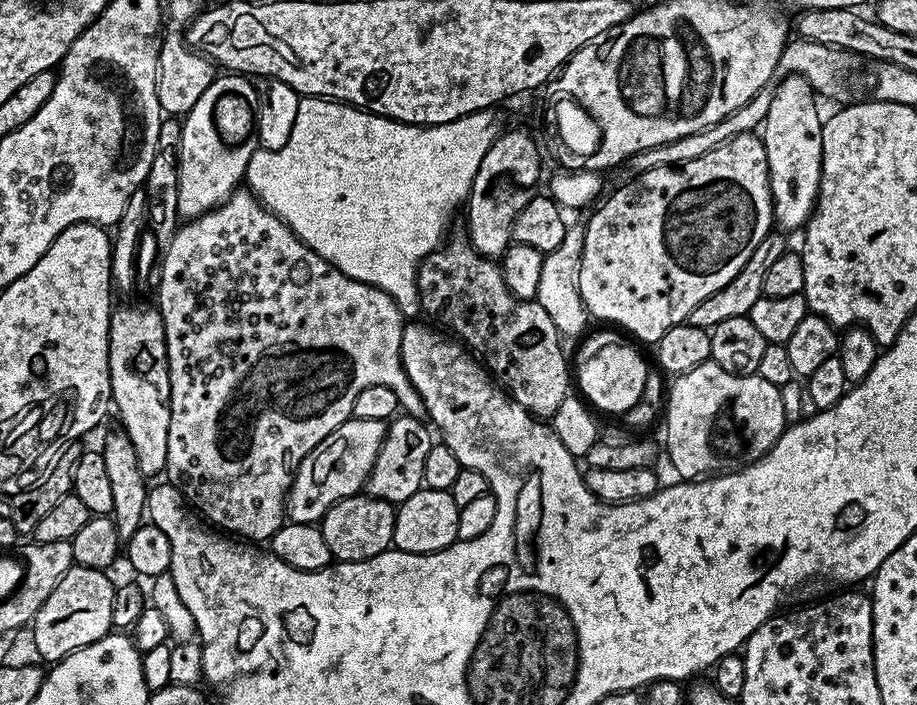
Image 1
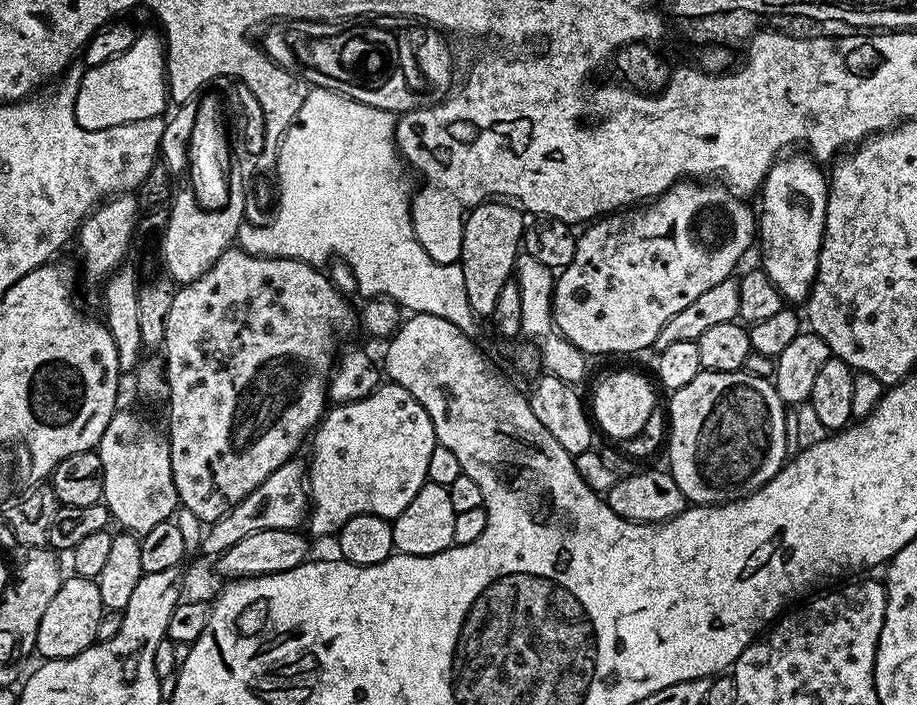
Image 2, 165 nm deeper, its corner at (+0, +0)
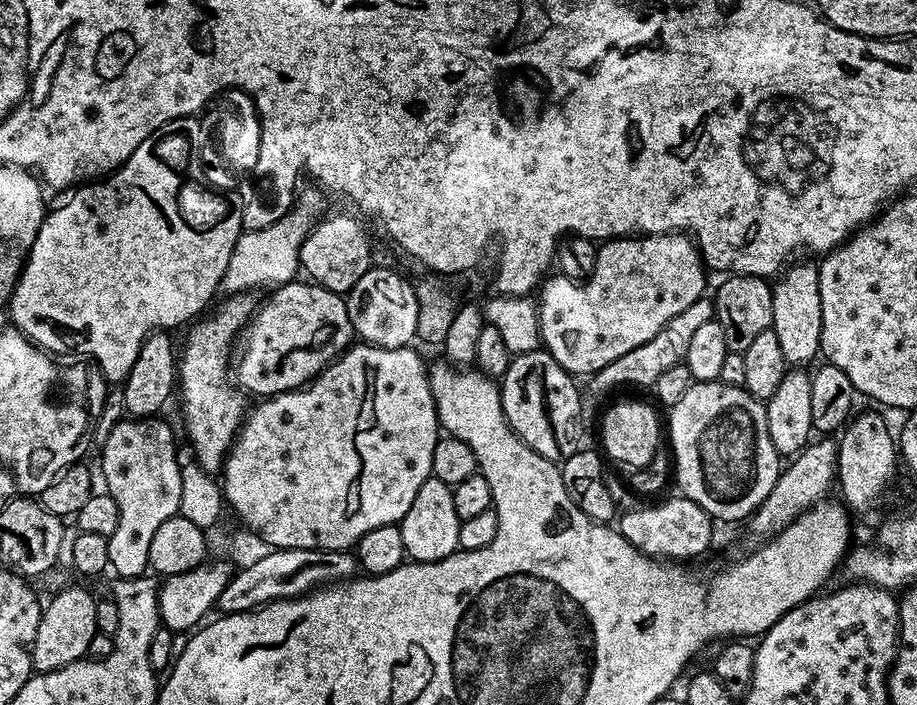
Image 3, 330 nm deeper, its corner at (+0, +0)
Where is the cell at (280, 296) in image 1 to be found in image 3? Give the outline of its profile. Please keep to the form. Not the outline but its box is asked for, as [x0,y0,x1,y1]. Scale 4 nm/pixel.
[178,291,258,474]

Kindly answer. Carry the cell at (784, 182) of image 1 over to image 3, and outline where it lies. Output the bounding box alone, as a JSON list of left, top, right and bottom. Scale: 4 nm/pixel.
[772,264,822,366]

